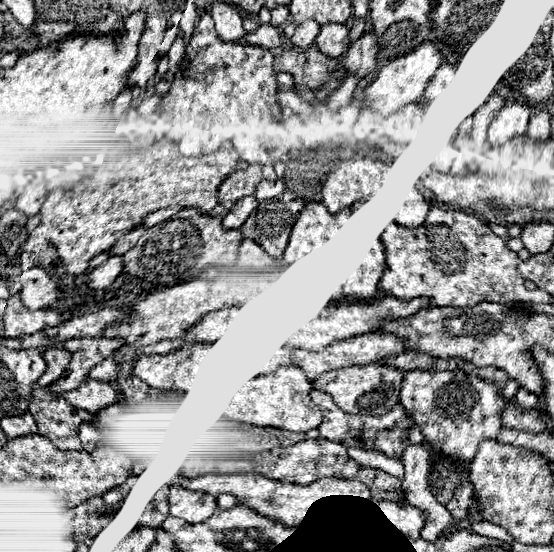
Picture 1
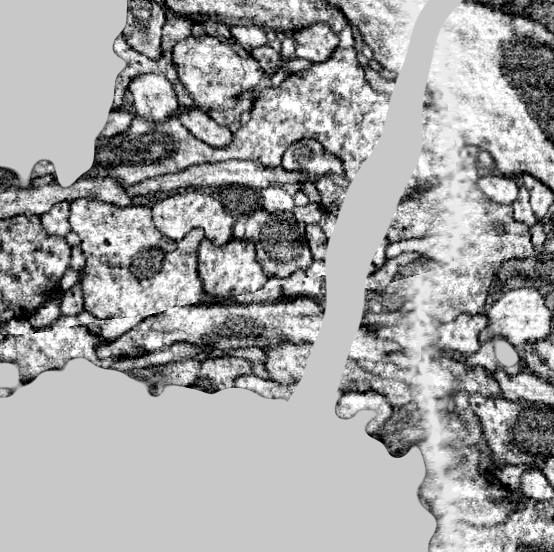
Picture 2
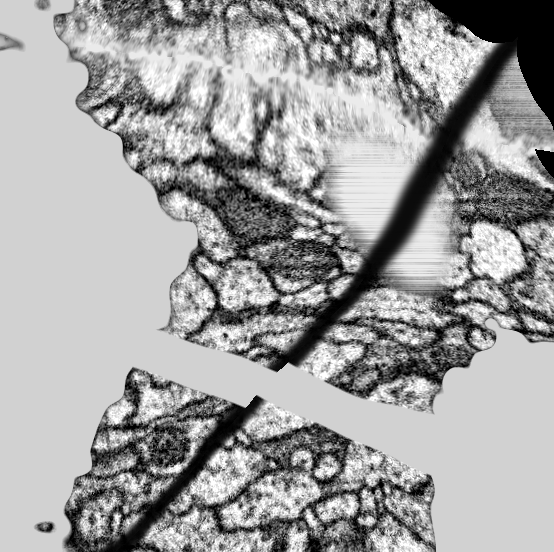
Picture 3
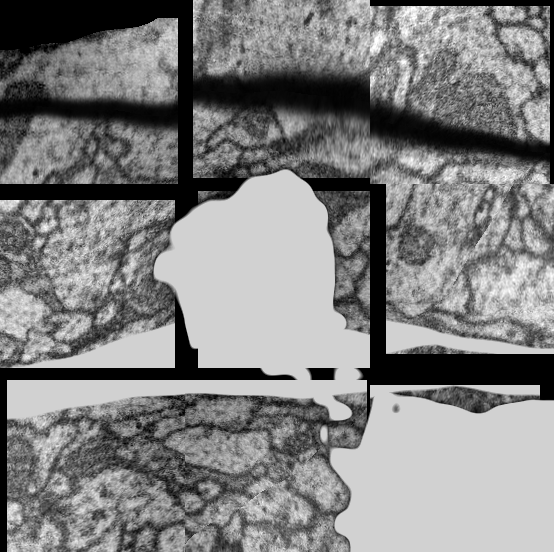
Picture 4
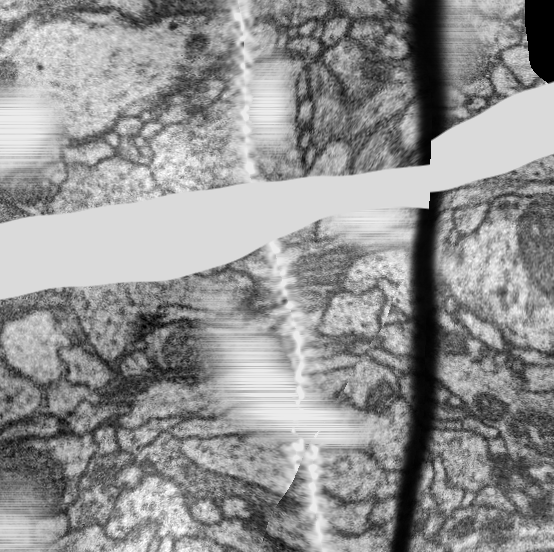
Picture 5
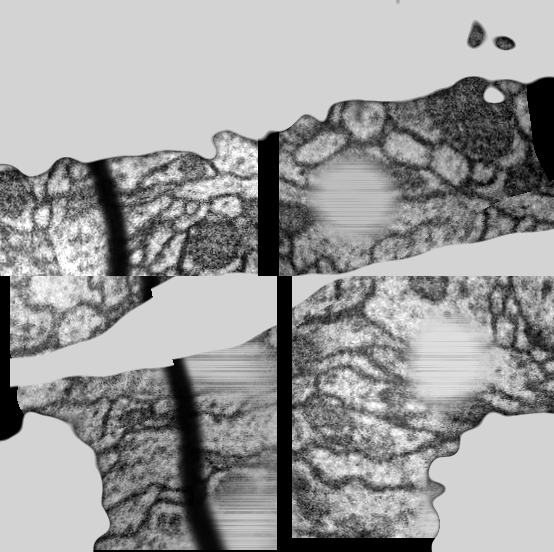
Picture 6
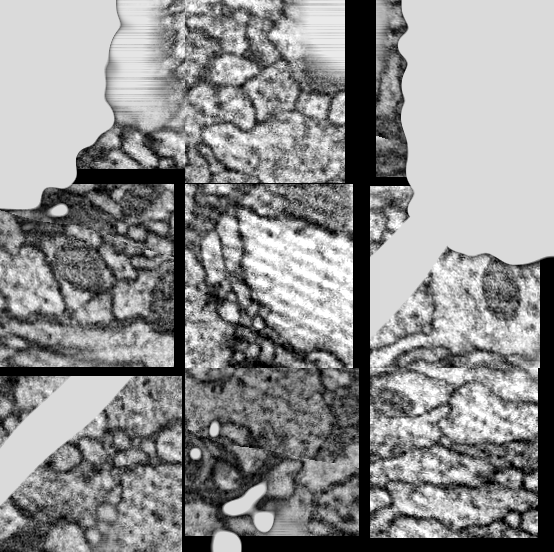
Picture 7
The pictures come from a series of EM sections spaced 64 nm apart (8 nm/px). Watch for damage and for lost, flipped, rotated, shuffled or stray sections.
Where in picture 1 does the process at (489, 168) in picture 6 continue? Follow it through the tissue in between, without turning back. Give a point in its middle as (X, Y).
(538, 126)

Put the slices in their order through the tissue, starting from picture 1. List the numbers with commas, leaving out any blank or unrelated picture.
1, 7, 5, 3, 4, 2, 6

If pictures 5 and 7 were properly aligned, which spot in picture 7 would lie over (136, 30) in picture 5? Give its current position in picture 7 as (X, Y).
(267, 224)

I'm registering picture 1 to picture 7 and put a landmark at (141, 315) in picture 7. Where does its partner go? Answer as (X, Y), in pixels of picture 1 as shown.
(209, 263)

